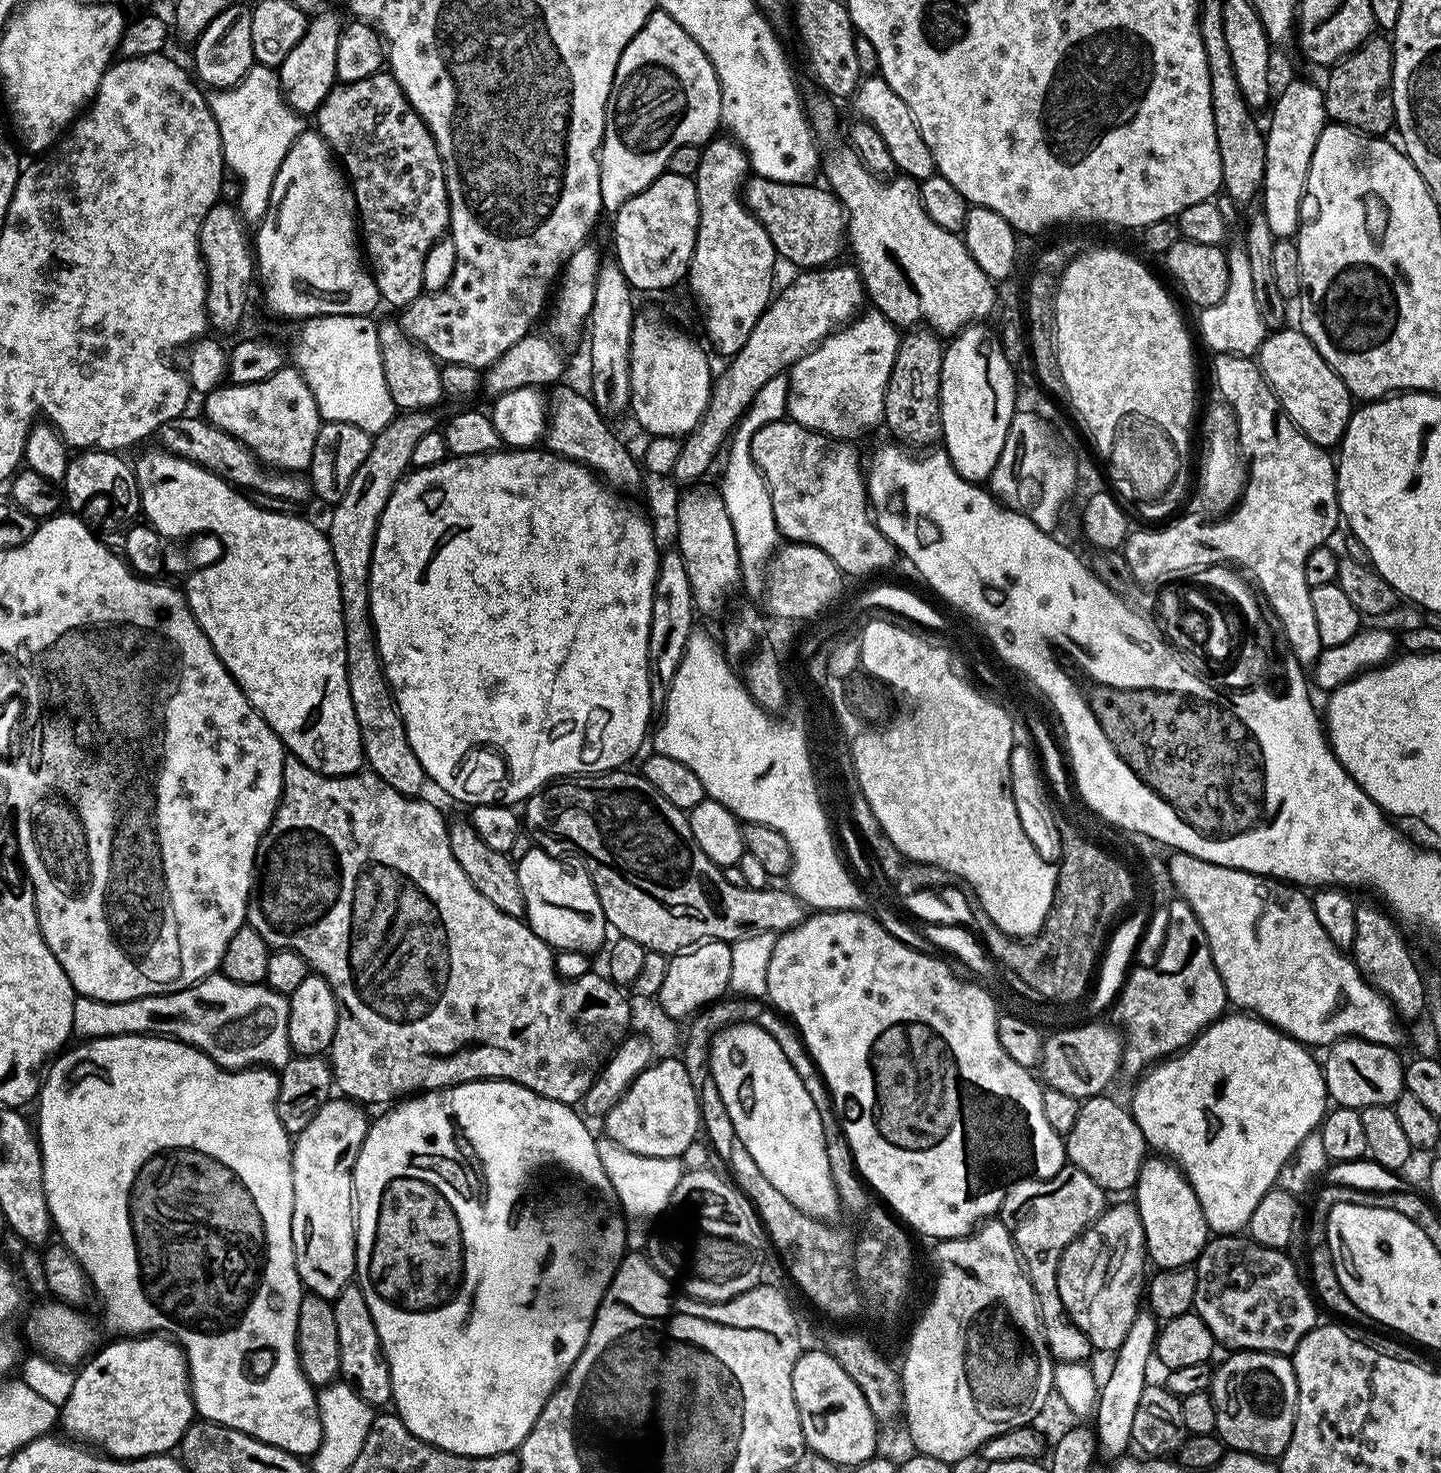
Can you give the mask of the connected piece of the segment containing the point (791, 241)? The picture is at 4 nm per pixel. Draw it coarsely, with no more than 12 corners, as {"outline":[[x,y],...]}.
{"outline":[[752,174],[742,199],[793,269],[841,259],[848,217],[815,183]]}

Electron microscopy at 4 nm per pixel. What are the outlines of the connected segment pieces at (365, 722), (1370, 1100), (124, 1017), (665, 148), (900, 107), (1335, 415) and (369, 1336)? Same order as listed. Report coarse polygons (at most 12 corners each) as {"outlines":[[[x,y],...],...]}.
{"outlines":[[[437,413],[372,436],[326,535],[346,678],[367,767],[419,797],[422,762],[396,709],[370,614],[374,538]],[[1345,1038],[1322,1060],[1341,1108],[1392,1106],[1405,1092],[1400,1052]],[[213,974],[106,1002],[77,995],[84,1040],[155,1034],[229,1070],[294,1053],[288,997]],[[655,11],[622,50],[600,143],[614,214],[717,135],[706,54]],[[864,76],[855,115],[882,134],[897,169],[917,182],[936,163],[883,76]],[[1303,332],[1264,337],[1258,363],[1316,445],[1339,445],[1354,397]],[[353,1282],[332,1301],[340,1376],[373,1406],[392,1400],[388,1360]]]}

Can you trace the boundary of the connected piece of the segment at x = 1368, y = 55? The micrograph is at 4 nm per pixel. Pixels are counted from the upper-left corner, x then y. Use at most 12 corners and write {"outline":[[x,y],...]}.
{"outline":[[1371,37],[1329,69],[1325,117],[1365,135],[1395,125],[1393,54]]}

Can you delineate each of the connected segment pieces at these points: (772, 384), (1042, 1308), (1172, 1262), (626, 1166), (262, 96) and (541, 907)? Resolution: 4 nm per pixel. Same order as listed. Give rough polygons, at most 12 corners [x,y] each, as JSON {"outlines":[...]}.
{"outlines":[[[770,378],[740,417],[718,485],[742,584],[765,591],[778,547],[768,486],[752,457],[759,428],[787,415],[788,378]],[[1066,1166],[1009,1184],[998,1218],[1056,1362],[1094,1352],[1064,1317],[1060,1259],[1106,1207]],[[1145,1159],[1134,1189],[1156,1268],[1195,1265],[1210,1233],[1183,1172]],[[597,1139],[611,1195],[627,1219],[667,1213],[683,1159]],[[277,69],[213,91],[240,215],[259,225],[282,158],[305,131]],[[535,846],[516,864],[528,927],[591,953],[583,866]]]}

